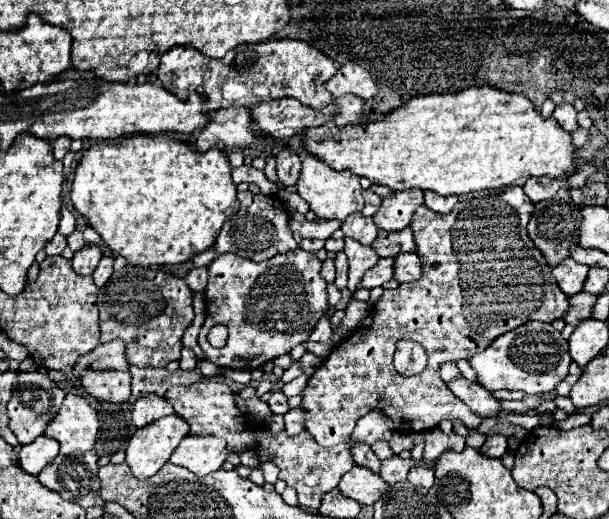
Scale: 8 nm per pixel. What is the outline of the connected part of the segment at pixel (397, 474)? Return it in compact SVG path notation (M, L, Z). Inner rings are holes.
M395 455L395 457L391 457L391 459L381 461L381 479L383 479L385 483L389 483L389 485L393 485L393 483L397 483L397 481L405 481L409 469L415 467L415 465L423 465L423 467L427 467L427 469L435 469L437 461L431 461L431 463L419 461L419 463L417 463L415 459L409 459L409 461L407 461L407 459L401 459L399 455Z

